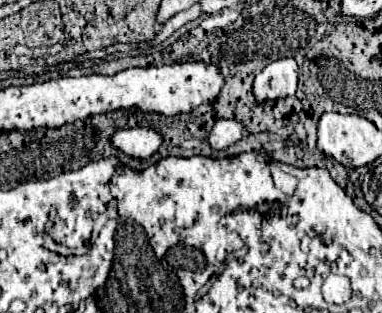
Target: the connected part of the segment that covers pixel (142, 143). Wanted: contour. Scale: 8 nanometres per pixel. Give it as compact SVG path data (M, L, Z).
M125 128L113 136L113 146L123 150L127 156L145 160L159 150L163 138L151 128Z

